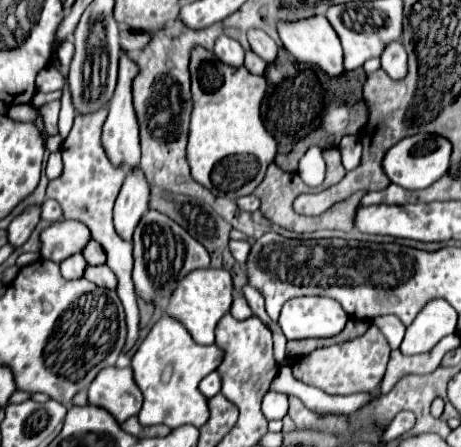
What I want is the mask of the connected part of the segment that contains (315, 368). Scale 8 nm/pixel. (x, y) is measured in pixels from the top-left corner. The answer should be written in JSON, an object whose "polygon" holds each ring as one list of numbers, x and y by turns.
{"polygon":[[369,326,369,330,363,336,357,336,355,340,313,350,299,364,293,366,293,376,327,394,373,392,385,374,389,354,391,354,391,348,385,336,375,326]]}

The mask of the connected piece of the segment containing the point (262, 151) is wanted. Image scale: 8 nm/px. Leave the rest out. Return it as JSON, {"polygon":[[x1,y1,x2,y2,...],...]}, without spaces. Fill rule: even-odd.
{"polygon":[[193,48,189,72,193,112,187,162,191,176,215,196,237,200,239,196,253,194,277,154,277,142,265,130,259,110,267,88,265,78,247,72,245,66,231,68,229,64,219,64,213,50,207,48]]}

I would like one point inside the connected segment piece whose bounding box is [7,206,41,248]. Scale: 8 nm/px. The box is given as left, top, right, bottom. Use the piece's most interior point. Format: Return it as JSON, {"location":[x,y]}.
{"location":[19,230]}

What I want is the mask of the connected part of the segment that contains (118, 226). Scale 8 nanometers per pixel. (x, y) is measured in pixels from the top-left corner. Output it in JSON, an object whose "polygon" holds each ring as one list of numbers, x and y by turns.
{"polygon":[[133,170,127,174,123,188,117,196,113,218,115,218,115,230,123,240,133,238,133,230,139,224,143,212,147,212,149,202,149,186,143,178,141,170]]}

